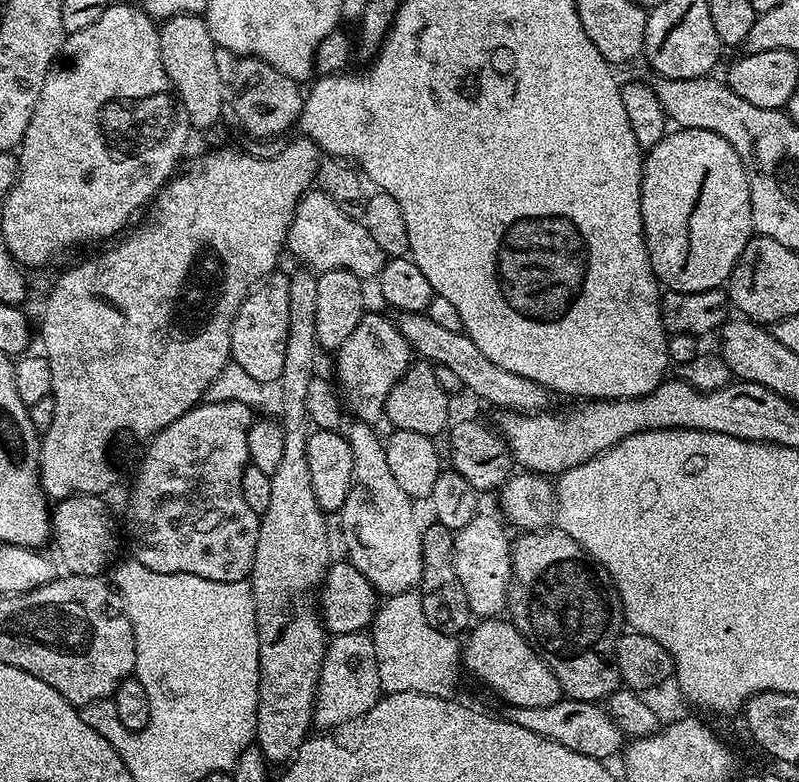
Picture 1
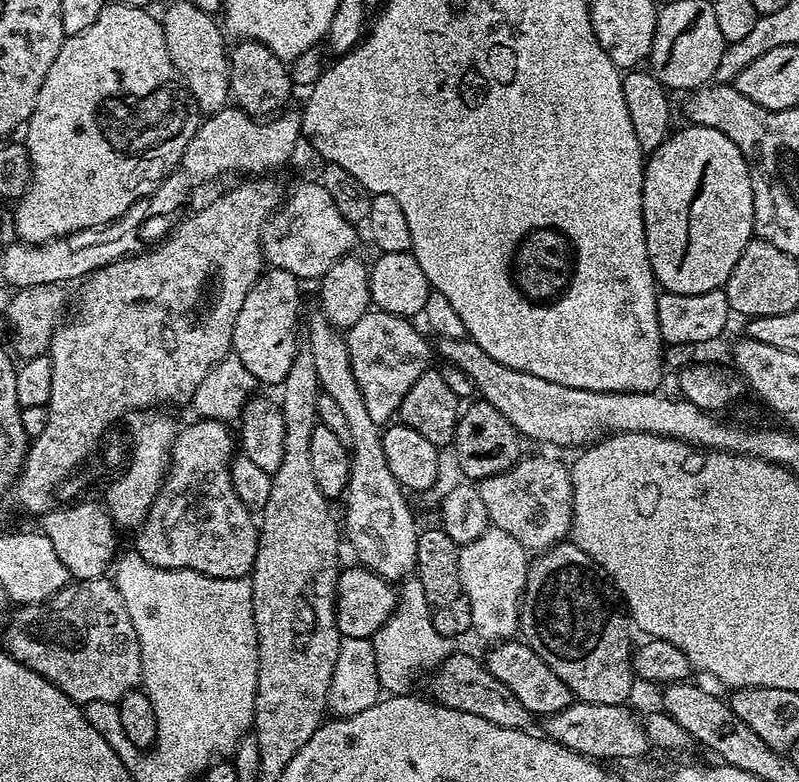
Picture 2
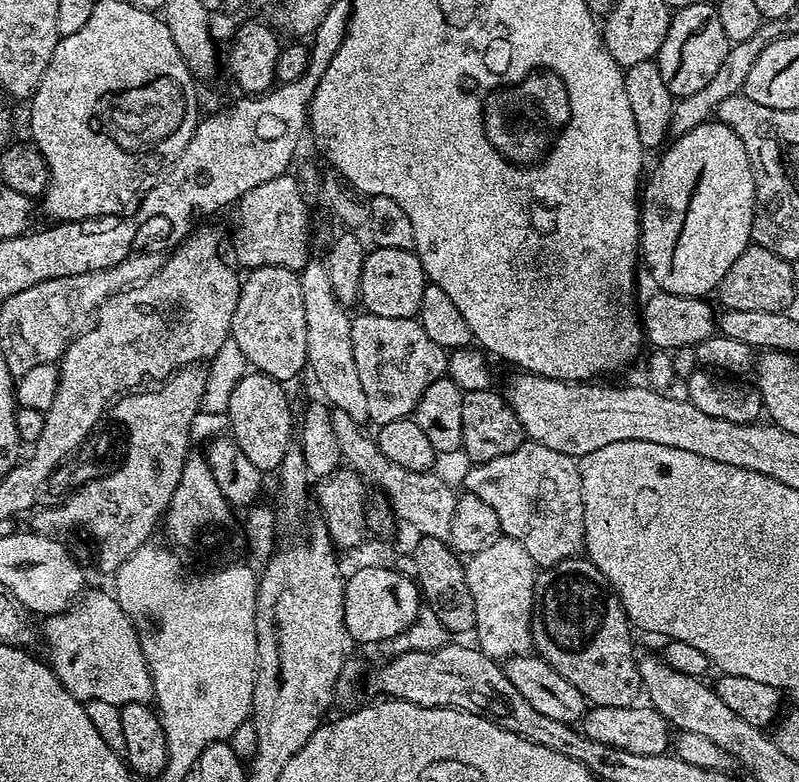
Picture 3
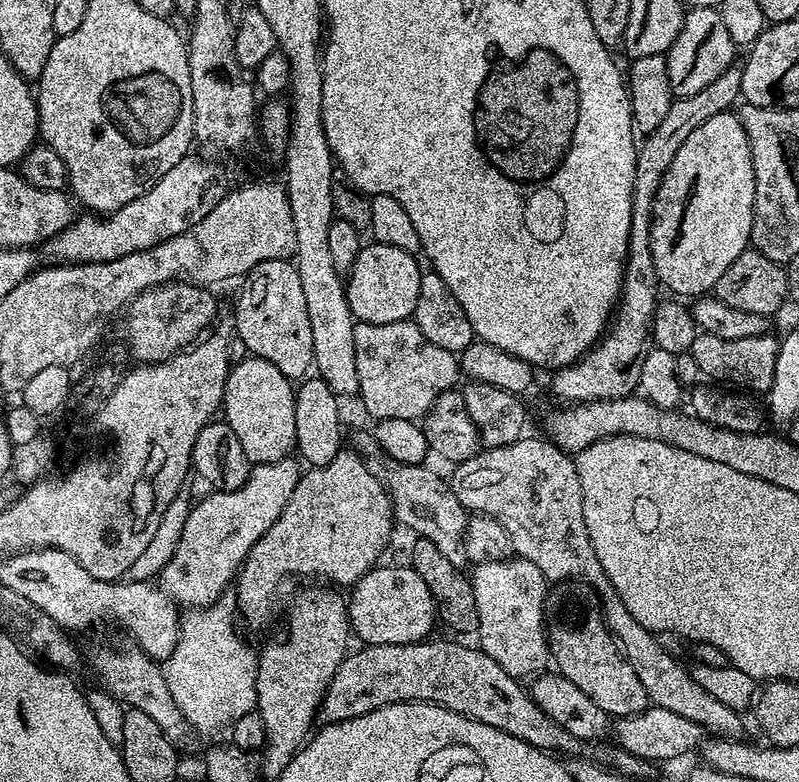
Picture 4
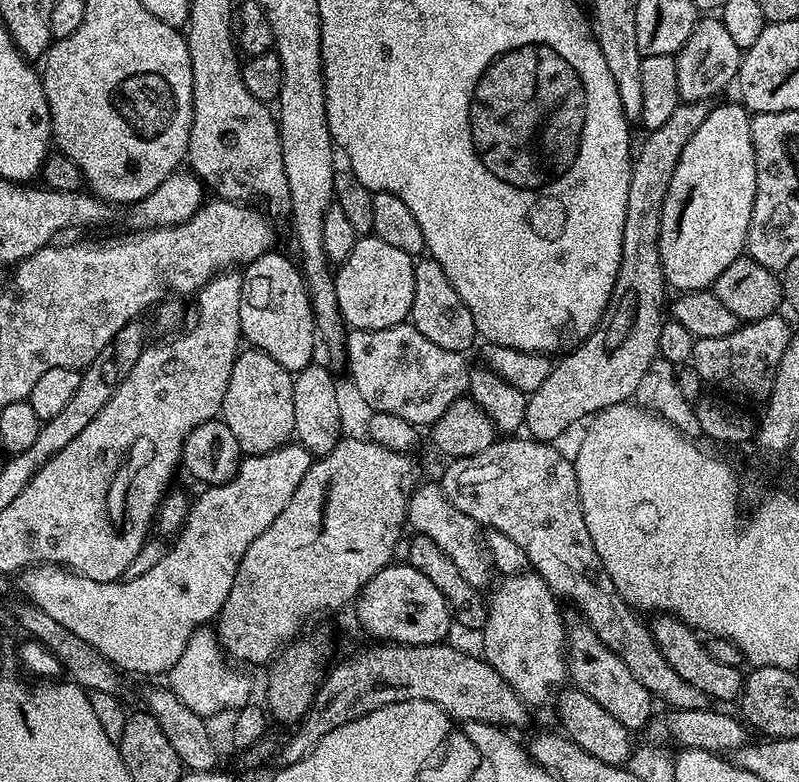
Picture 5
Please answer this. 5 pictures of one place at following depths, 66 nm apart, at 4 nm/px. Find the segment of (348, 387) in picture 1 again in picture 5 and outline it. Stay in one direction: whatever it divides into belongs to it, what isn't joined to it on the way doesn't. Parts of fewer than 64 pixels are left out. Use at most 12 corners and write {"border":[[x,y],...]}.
{"border":[[410,322],[351,329],[372,412],[435,424],[468,390],[465,353]]}

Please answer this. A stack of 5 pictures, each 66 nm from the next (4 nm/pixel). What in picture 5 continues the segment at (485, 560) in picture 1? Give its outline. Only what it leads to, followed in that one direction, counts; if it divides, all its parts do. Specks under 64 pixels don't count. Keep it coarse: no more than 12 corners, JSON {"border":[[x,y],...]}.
{"border":[[535,571],[491,589],[483,659],[525,704],[568,676],[566,619]]}

